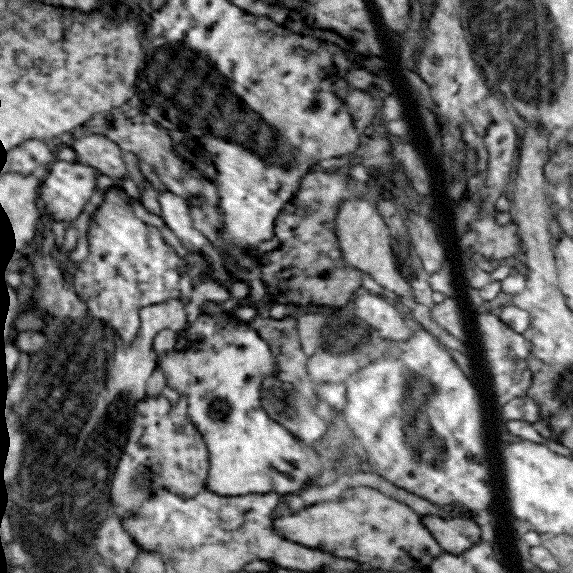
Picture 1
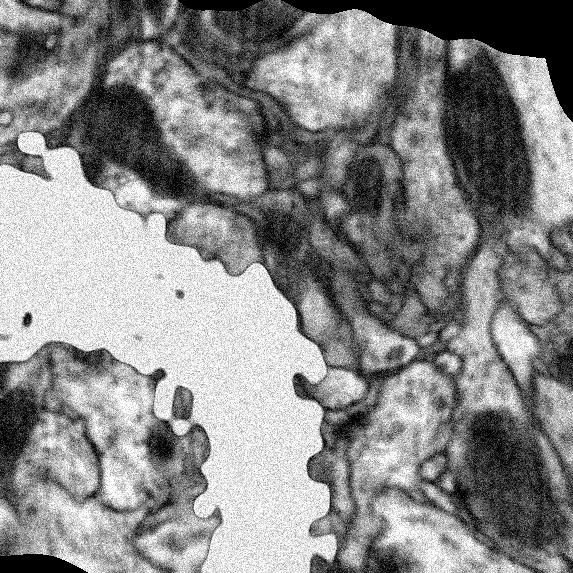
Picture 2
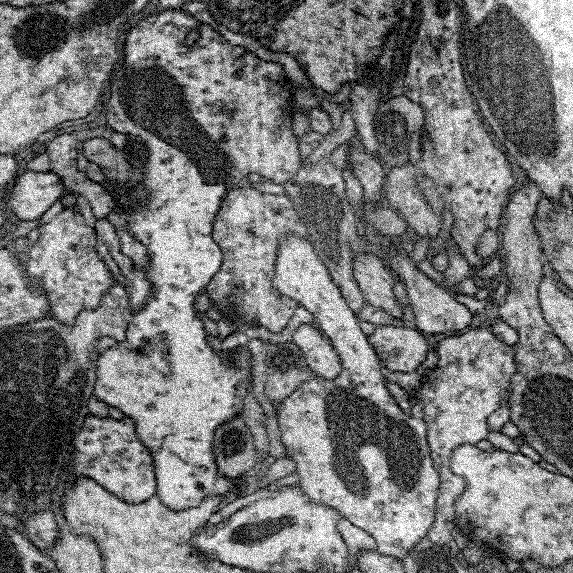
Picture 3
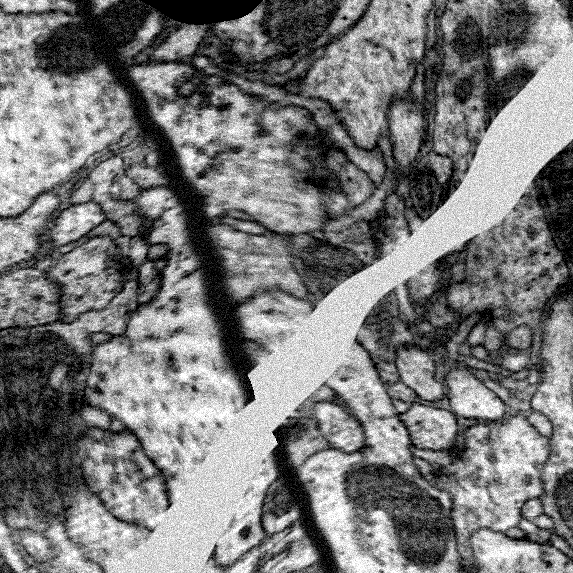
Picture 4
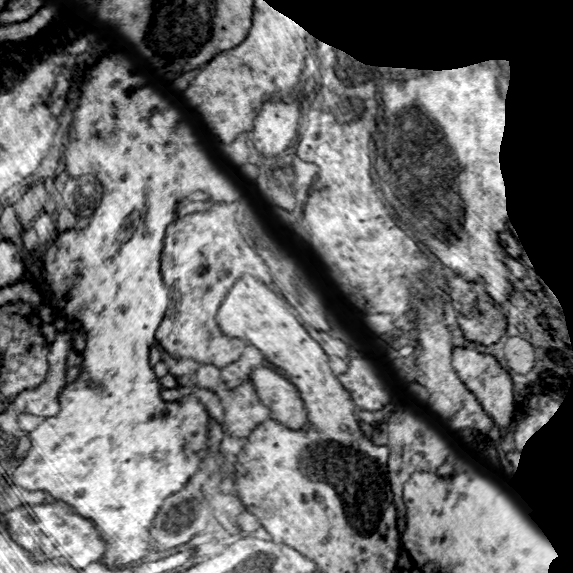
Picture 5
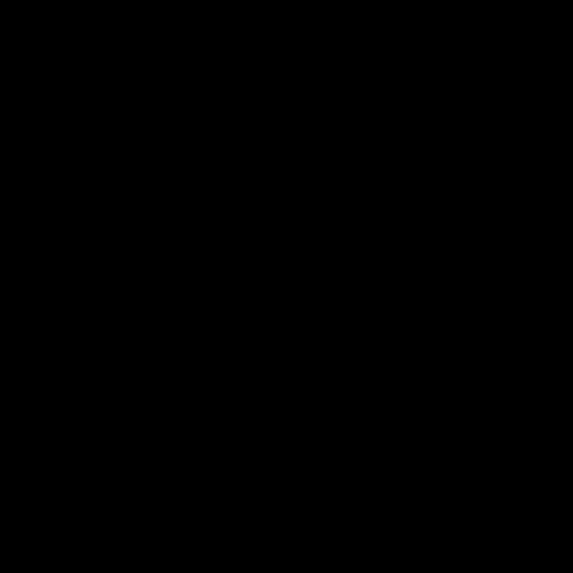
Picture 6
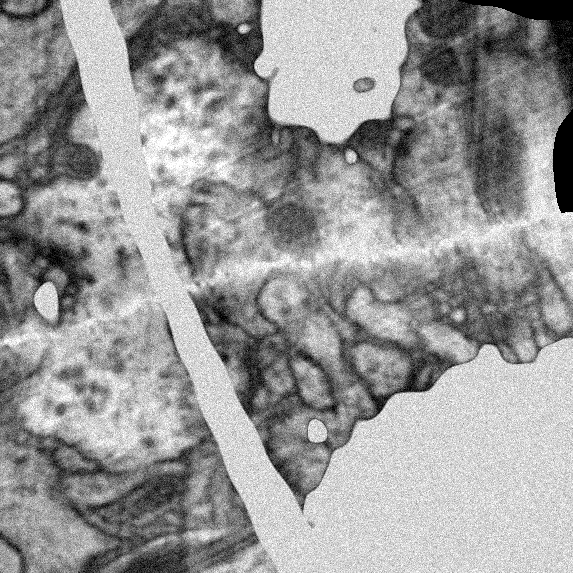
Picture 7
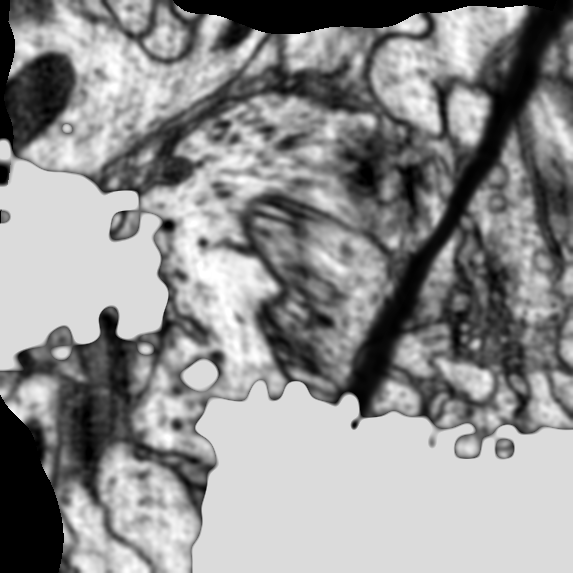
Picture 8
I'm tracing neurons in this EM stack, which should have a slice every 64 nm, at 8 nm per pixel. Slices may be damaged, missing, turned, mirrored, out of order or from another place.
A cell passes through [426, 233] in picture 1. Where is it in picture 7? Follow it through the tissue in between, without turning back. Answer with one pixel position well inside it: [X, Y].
[390, 322]

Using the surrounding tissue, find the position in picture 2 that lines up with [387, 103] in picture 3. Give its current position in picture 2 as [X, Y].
[369, 149]

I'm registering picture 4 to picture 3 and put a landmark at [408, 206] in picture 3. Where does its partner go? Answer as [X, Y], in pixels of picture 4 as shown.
[453, 294]

